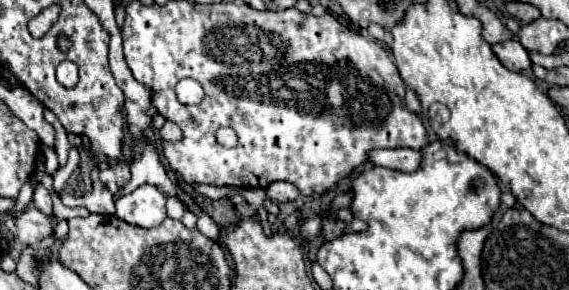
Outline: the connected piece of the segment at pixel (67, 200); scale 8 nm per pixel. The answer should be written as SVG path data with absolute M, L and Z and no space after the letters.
M98 165L92 167L92 185L94 185L94 189L90 193L82 195L82 197L61 193L58 196L67 207L85 207L90 213L114 215L114 197L108 191L100 189L100 183L98 183Z

